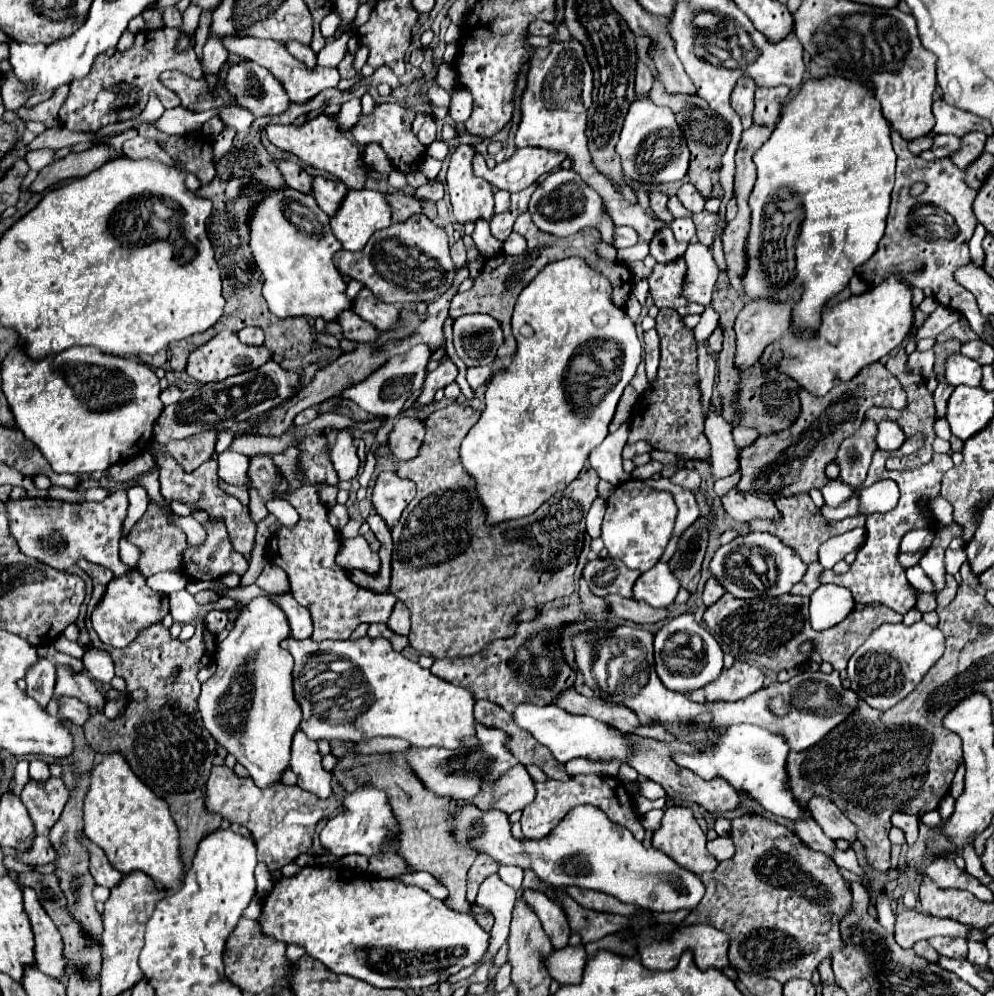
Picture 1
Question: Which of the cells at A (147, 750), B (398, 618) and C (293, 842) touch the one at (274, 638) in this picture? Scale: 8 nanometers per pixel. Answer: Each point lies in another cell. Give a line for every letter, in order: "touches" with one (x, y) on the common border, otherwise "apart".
A: touches (201, 716)
B: apart
C: touches (260, 787)

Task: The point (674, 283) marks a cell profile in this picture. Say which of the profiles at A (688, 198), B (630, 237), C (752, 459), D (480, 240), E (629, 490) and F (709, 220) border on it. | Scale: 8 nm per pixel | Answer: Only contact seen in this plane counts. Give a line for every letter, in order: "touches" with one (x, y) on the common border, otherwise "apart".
A: apart
B: apart
C: apart
D: apart
E: apart
F: apart

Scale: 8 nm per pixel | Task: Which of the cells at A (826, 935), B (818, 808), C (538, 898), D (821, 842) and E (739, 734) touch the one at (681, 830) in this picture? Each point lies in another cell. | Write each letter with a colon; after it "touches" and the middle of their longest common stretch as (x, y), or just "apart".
A: touches (710, 871)
B: apart
C: apart
D: apart
E: apart

